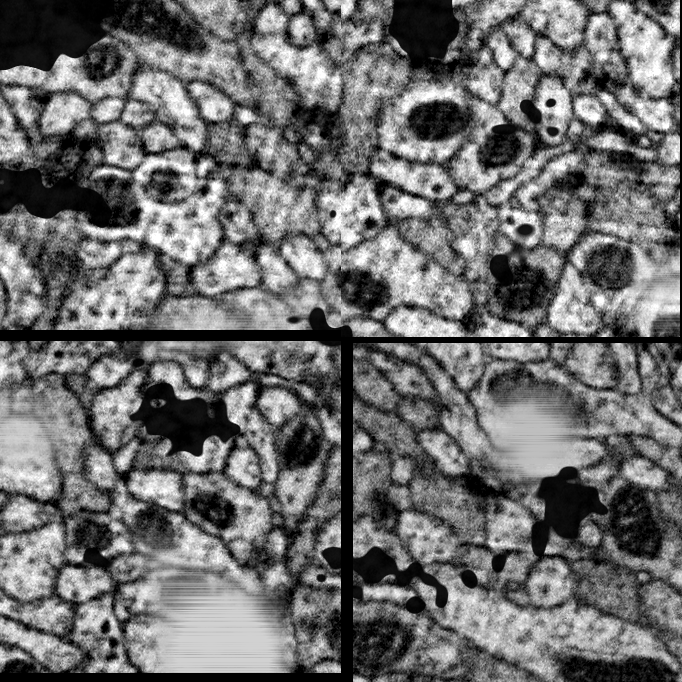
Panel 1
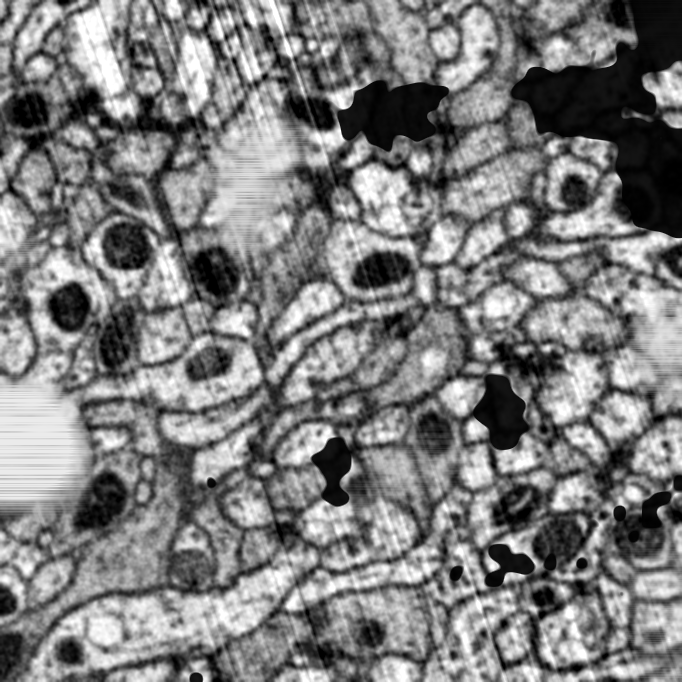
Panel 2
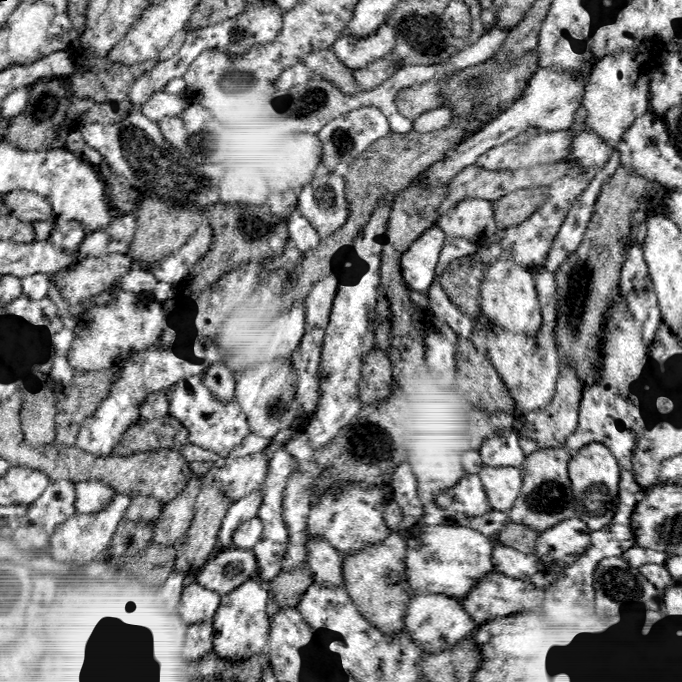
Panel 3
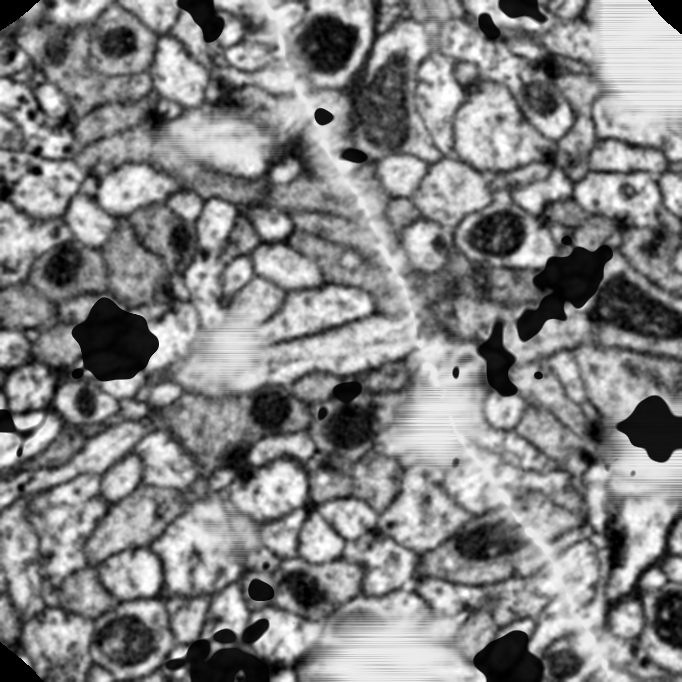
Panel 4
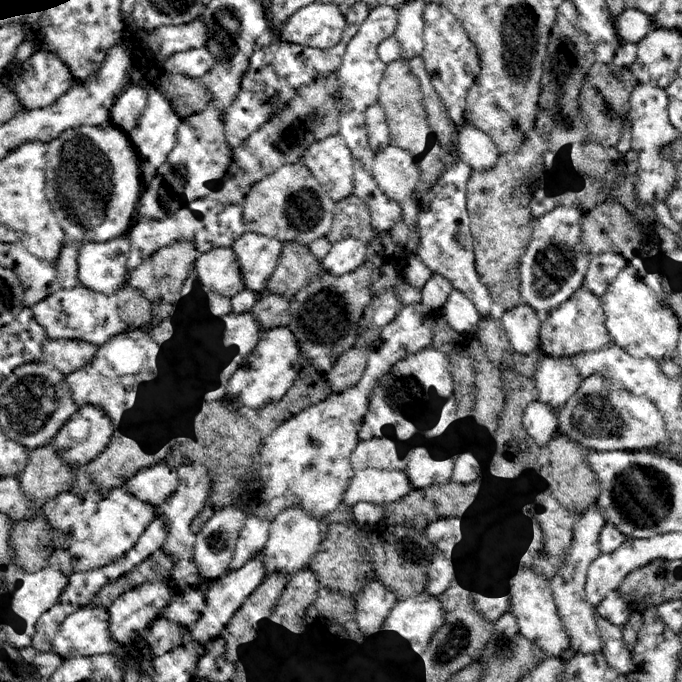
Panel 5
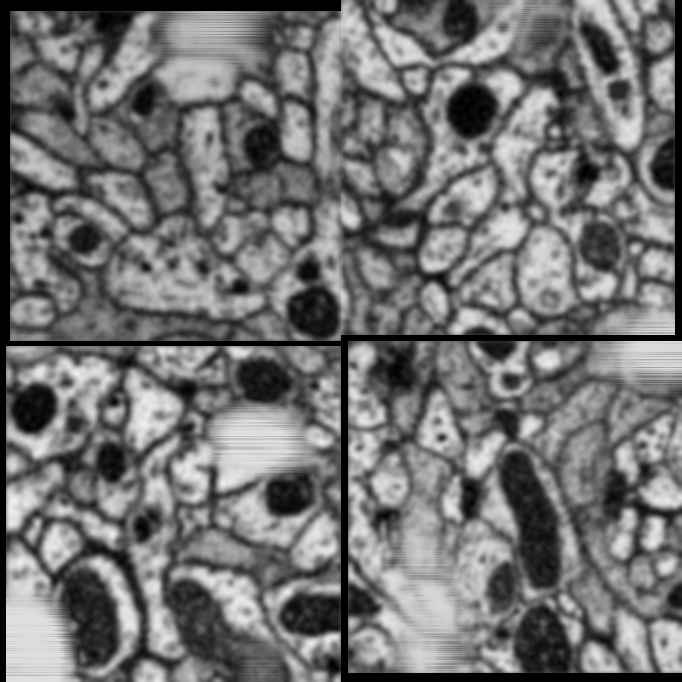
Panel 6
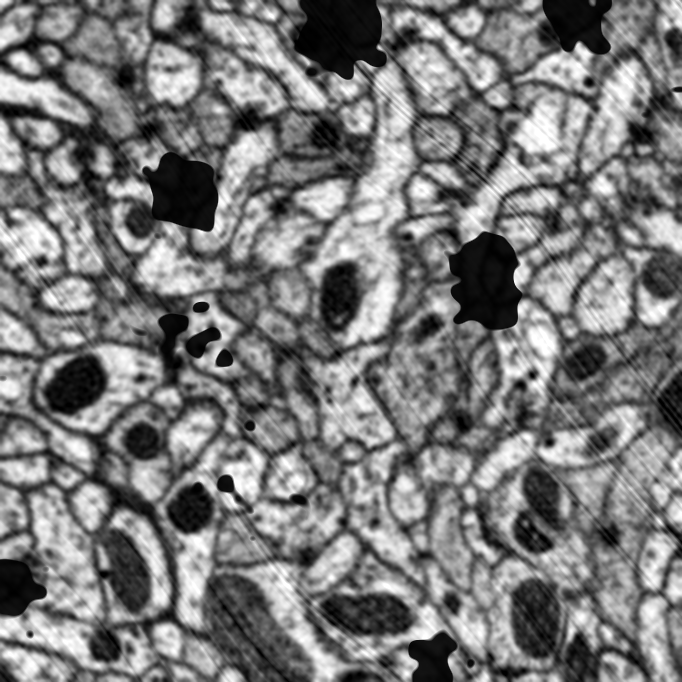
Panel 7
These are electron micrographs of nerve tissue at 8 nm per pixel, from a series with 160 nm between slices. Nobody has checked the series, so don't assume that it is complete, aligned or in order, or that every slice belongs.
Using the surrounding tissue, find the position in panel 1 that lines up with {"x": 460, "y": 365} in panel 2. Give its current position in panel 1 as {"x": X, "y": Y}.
{"x": 275, "y": 367}

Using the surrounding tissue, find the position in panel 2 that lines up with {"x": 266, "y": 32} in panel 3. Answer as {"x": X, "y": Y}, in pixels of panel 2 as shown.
{"x": 33, "y": 340}

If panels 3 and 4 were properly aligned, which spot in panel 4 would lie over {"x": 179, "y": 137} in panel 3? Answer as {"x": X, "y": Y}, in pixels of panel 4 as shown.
{"x": 428, "y": 94}

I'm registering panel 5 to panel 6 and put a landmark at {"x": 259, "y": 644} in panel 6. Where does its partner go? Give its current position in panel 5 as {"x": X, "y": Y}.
{"x": 236, "y": 88}

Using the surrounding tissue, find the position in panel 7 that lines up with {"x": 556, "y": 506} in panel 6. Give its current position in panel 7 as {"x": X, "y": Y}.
{"x": 581, "y": 536}

